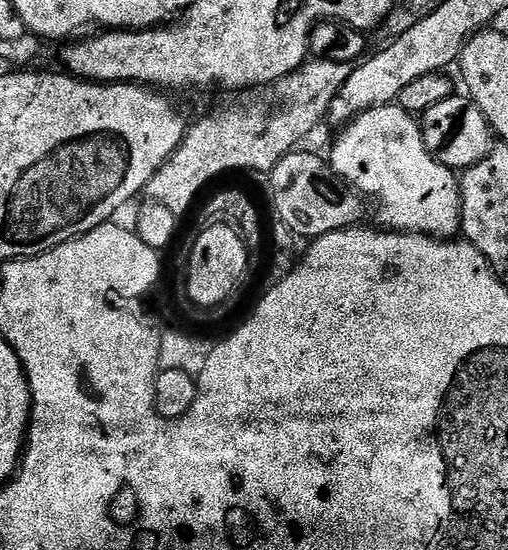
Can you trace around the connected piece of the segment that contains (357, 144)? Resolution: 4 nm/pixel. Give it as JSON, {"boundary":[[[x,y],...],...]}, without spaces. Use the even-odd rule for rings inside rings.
{"boundary":[[[398,103],[386,104],[355,117],[335,140],[329,163],[340,178],[364,197],[379,200],[378,223],[393,232],[416,232],[418,236],[455,238],[463,227],[463,196],[459,193],[460,177],[446,168],[425,146],[420,121]]]}

